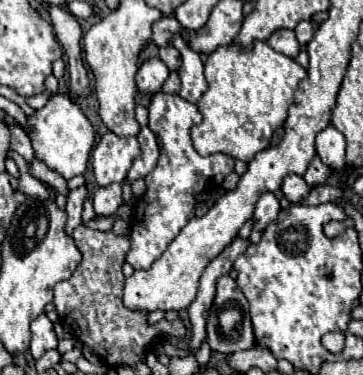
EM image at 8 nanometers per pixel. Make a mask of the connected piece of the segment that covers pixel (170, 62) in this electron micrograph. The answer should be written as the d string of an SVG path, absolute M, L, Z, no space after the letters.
M162 47L160 49L160 59L164 61L164 65L170 71L178 71L180 69L180 53L176 47Z

